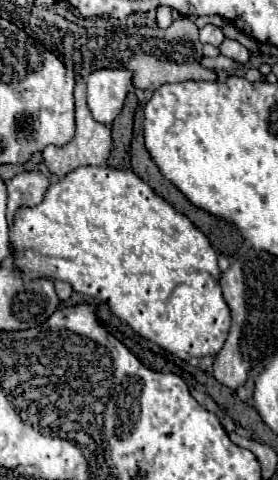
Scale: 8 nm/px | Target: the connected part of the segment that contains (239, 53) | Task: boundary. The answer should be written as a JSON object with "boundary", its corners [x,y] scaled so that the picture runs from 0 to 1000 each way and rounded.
{"boundary":[[[809,81],[788,102],[795,102],[795,115],[831,119],[831,123],[853,127],[853,131],[888,131],[896,119],[903,119],[903,110],[896,110],[867,90],[853,90],[853,85],[838,85],[838,81]]]}

